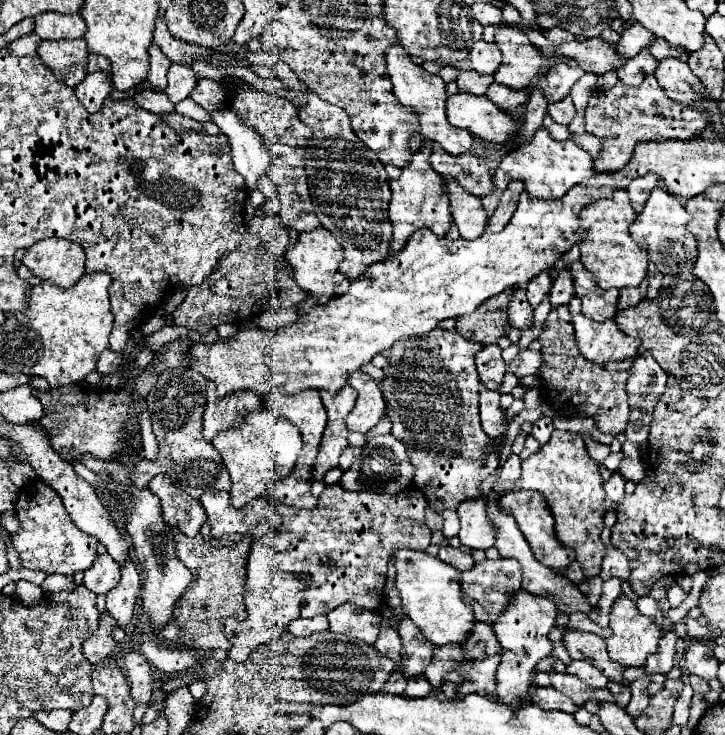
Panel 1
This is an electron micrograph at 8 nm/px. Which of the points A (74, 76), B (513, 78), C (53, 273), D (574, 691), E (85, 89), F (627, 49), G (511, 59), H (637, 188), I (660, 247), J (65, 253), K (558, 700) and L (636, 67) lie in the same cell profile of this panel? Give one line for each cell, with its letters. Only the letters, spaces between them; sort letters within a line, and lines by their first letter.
A
B G
C J
D
E
F
H
I
K
L

